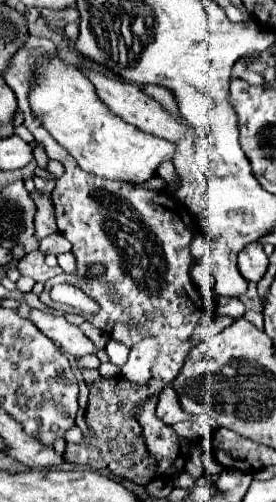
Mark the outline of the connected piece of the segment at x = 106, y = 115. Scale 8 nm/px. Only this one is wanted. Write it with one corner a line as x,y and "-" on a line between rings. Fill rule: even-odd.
57,56
41,60
41,64
35,66
35,72
39,74
39,80
29,92
31,110
85,172
107,180
143,184
157,176
157,168
163,162
175,158
177,146
173,142
145,134
115,116
105,102
101,102
87,76

